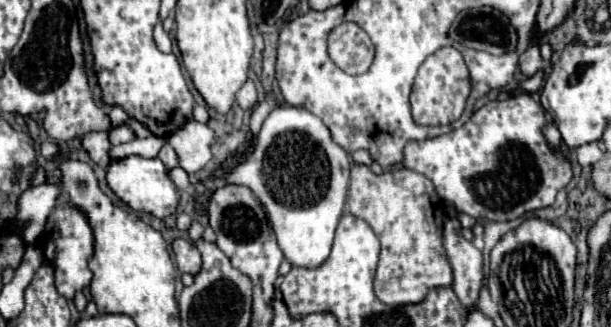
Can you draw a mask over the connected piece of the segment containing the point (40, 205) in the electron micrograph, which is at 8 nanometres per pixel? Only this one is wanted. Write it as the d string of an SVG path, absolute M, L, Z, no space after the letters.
M52 181L34 185L20 195L16 223L24 225L26 243L34 243L40 237L48 215L56 207L58 197L60 197L60 185L52 183Z

